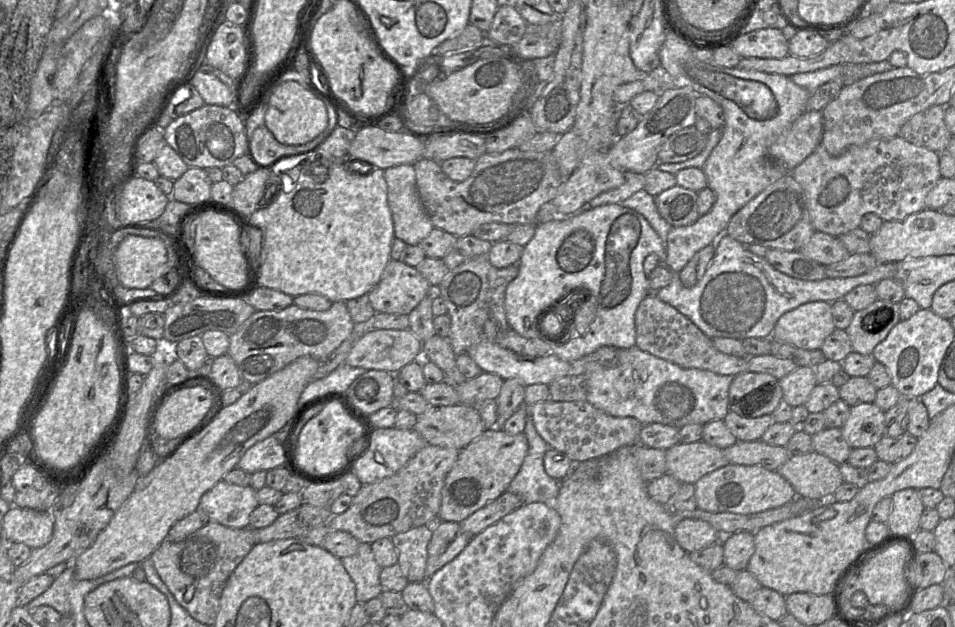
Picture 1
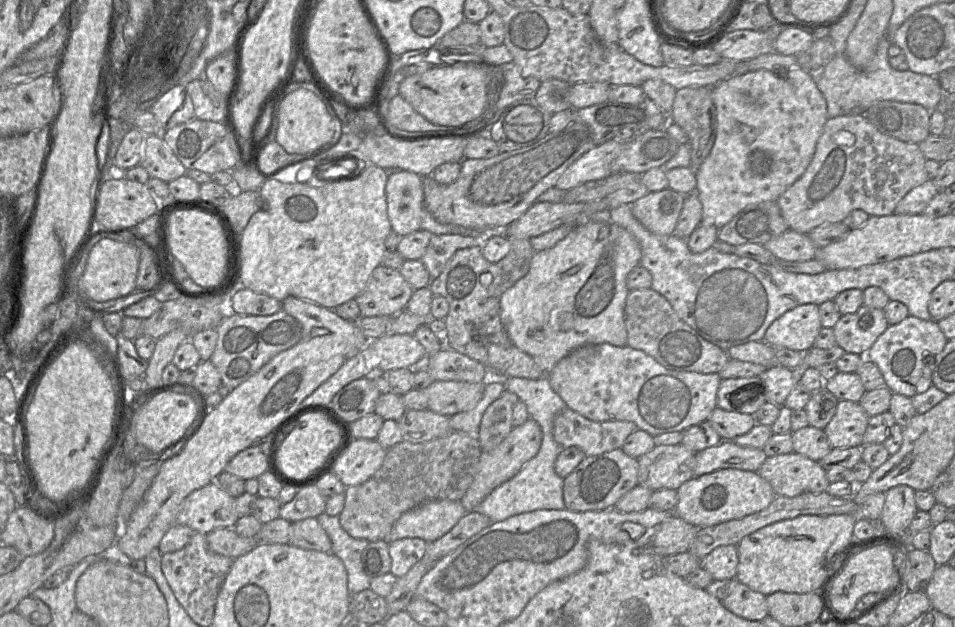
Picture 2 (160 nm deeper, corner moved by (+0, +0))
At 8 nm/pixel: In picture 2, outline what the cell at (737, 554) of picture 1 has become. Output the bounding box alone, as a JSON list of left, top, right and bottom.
[701,545,739,580]

